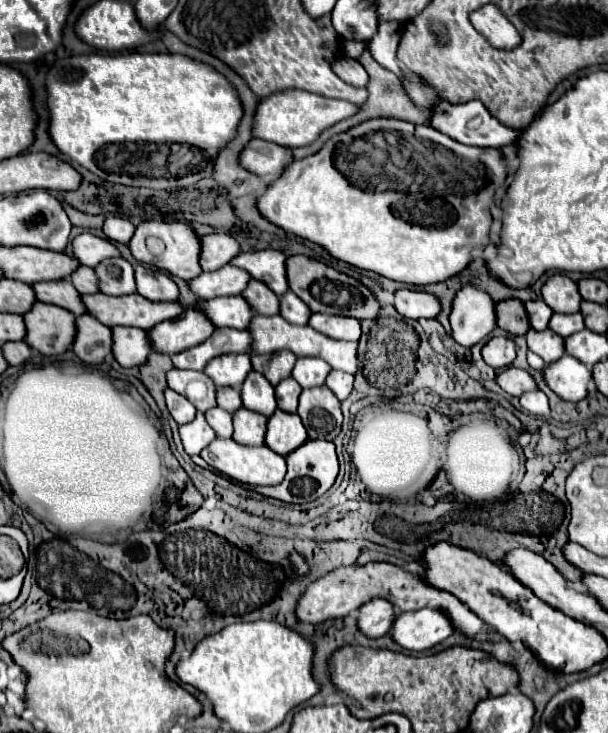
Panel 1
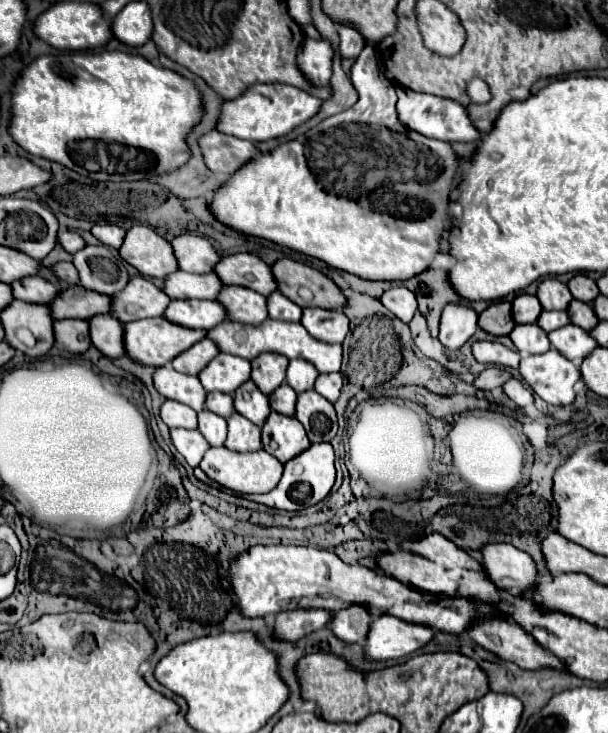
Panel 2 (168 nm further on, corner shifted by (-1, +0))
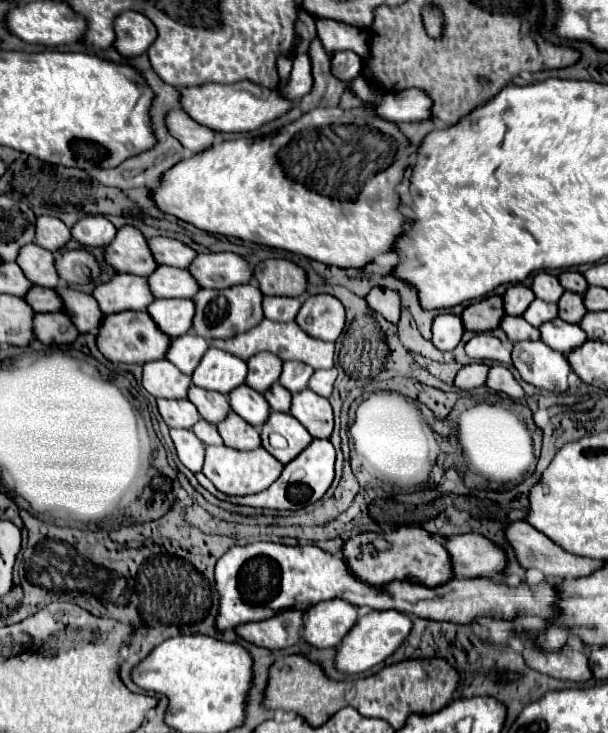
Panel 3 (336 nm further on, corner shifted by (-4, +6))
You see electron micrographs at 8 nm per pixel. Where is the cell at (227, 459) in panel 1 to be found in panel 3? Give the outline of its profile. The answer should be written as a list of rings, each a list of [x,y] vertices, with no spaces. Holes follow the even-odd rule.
[[[208,446],[202,472],[206,474],[206,478],[212,480],[212,484],[220,492],[228,496],[248,496],[248,494],[258,494],[266,490],[280,476],[282,468],[284,466],[272,454],[268,454],[262,446],[250,452],[240,452],[228,446]]]

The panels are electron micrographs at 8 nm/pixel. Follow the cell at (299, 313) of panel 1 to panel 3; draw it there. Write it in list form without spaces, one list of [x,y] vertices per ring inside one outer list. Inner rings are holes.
[[[264,296],[262,300],[264,316],[274,322],[284,322],[284,318],[296,318],[300,310],[298,298],[286,298],[286,296]]]

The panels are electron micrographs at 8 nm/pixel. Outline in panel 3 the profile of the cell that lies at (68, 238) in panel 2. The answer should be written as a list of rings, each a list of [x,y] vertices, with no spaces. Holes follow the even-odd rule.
[[[38,216],[36,220],[36,238],[34,242],[50,252],[56,252],[64,248],[64,244],[70,240],[70,228],[54,218],[54,216]]]

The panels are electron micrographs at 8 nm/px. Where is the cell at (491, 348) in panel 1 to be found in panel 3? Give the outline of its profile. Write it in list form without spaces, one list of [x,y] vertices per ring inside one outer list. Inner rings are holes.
[[[476,334],[466,344],[466,354],[474,360],[496,360],[500,364],[512,364],[510,350],[506,350],[502,342],[492,334]]]

